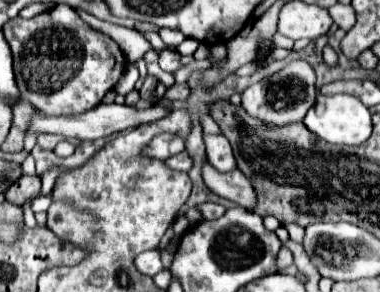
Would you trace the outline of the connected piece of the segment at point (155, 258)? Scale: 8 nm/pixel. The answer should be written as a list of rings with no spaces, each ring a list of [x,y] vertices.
[[[147,250],[143,254],[139,254],[135,258],[135,266],[139,272],[147,274],[147,276],[155,276],[157,272],[163,270],[163,262],[161,262],[161,252],[159,250]]]

